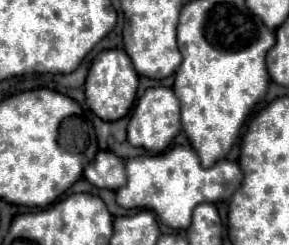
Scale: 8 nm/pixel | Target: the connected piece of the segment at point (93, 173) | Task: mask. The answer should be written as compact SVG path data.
M99 151L85 169L85 179L95 187L119 189L125 185L125 161L111 151Z

